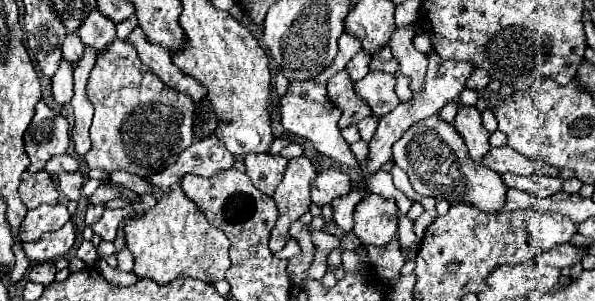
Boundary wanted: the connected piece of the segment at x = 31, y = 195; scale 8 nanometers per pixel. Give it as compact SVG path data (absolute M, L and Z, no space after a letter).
M25 171L21 177L21 185L19 185L19 195L21 201L33 209L39 207L43 203L55 205L59 201L59 191L57 191L57 183L53 177L49 177L49 173L45 171L37 171L37 173L29 173Z

